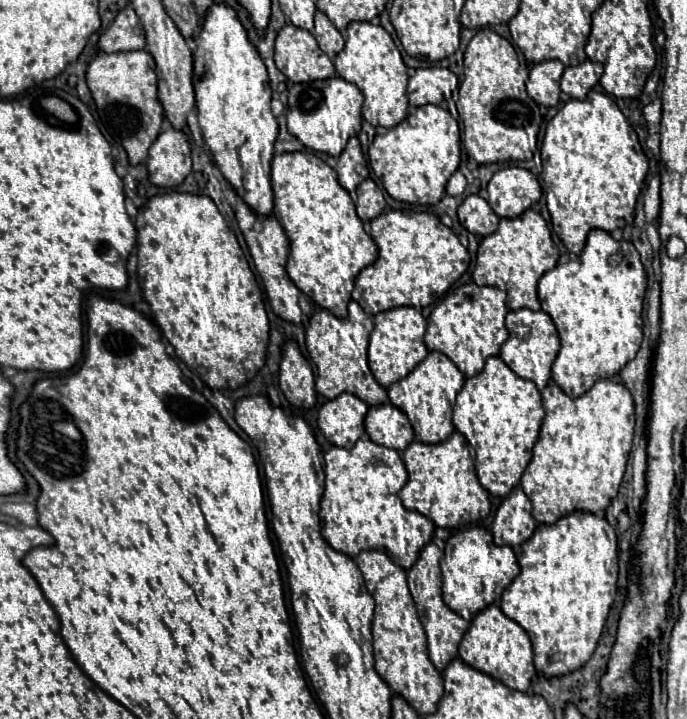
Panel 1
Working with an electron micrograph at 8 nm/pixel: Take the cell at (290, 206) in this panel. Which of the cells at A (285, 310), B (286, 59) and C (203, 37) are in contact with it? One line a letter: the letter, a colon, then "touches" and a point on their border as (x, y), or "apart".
A: touches (288, 255)
B: apart
C: touches (271, 184)

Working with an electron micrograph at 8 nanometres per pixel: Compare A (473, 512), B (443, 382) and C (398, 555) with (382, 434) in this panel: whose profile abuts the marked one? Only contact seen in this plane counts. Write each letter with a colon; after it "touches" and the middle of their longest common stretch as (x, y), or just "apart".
A: touches (407, 445)
B: touches (406, 416)
C: touches (382, 445)

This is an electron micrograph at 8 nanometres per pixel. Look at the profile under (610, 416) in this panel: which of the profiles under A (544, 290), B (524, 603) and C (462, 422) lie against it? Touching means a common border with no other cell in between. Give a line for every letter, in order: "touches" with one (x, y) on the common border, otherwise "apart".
A: touches (585, 392)
B: touches (568, 515)
C: touches (537, 438)

